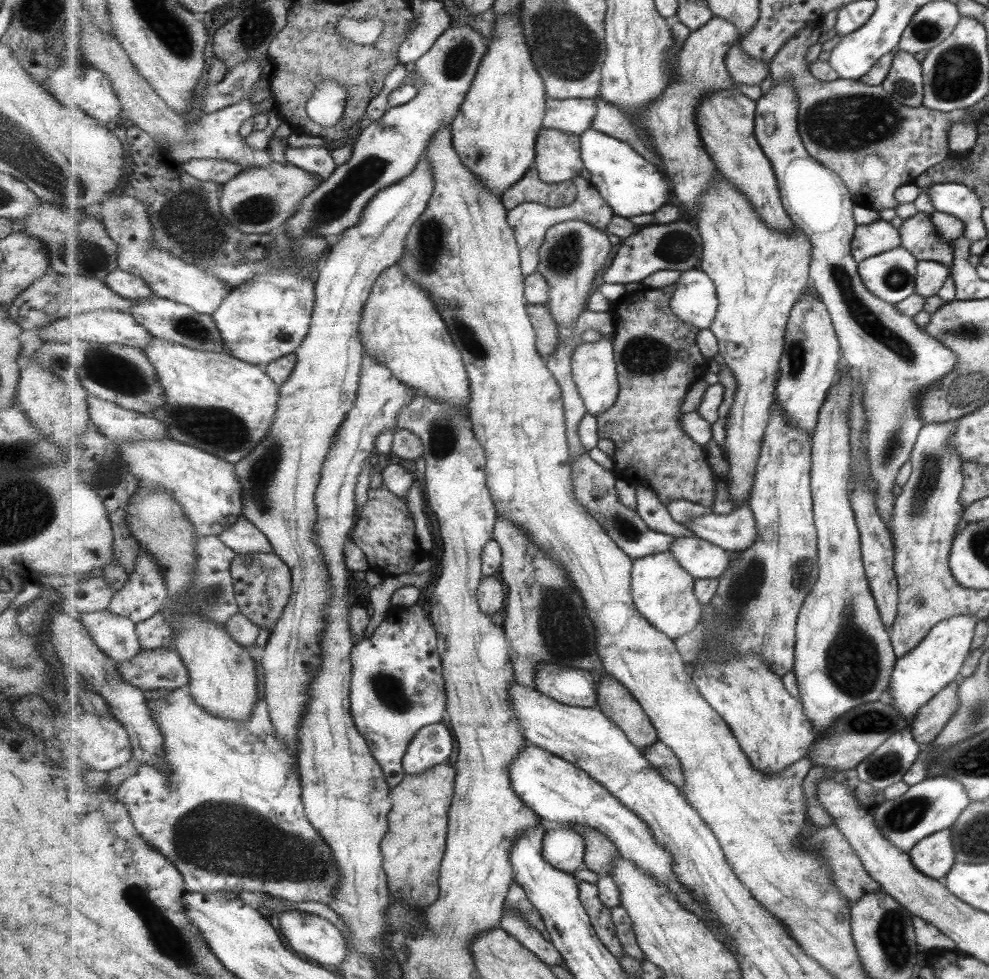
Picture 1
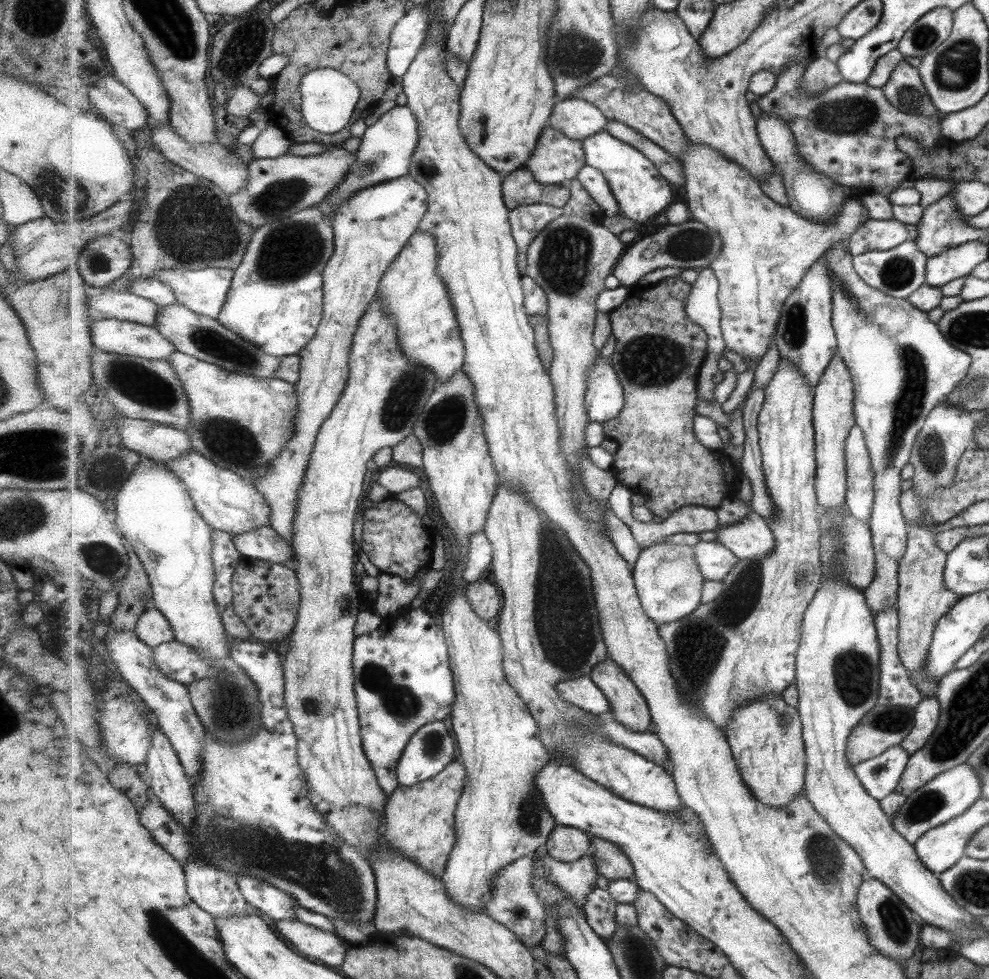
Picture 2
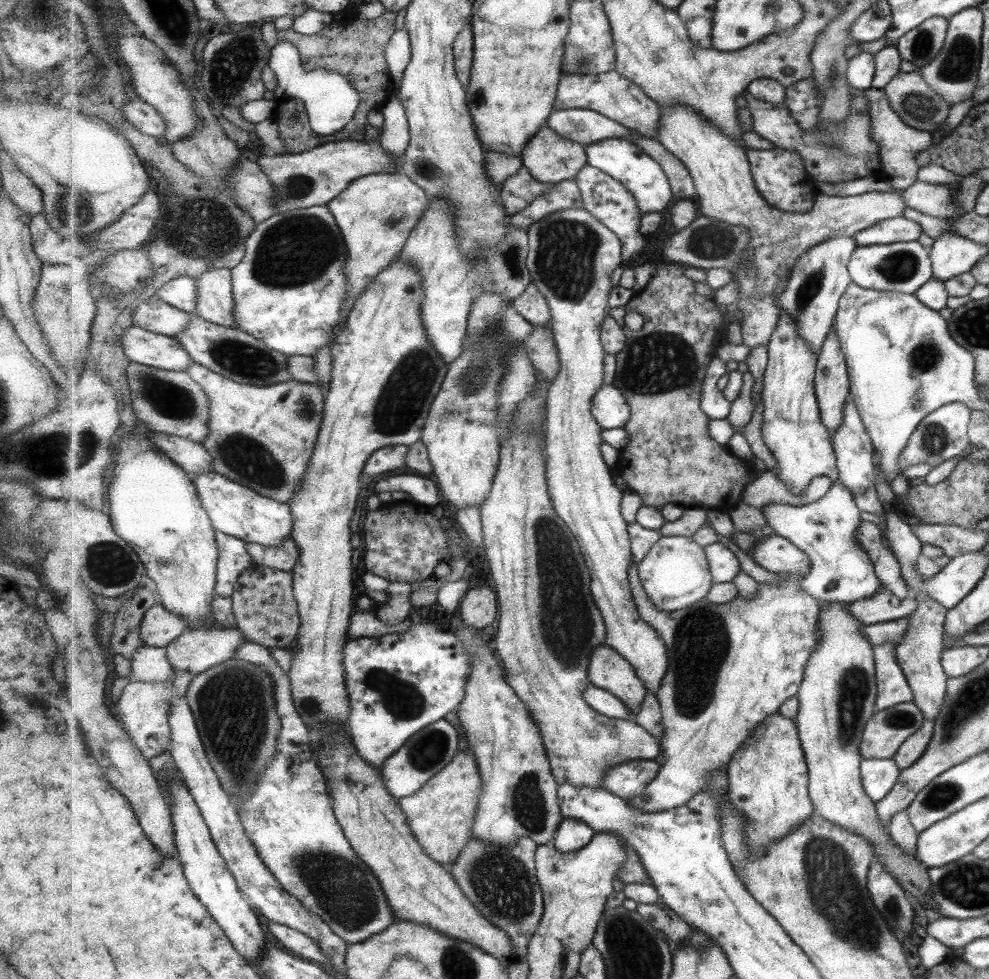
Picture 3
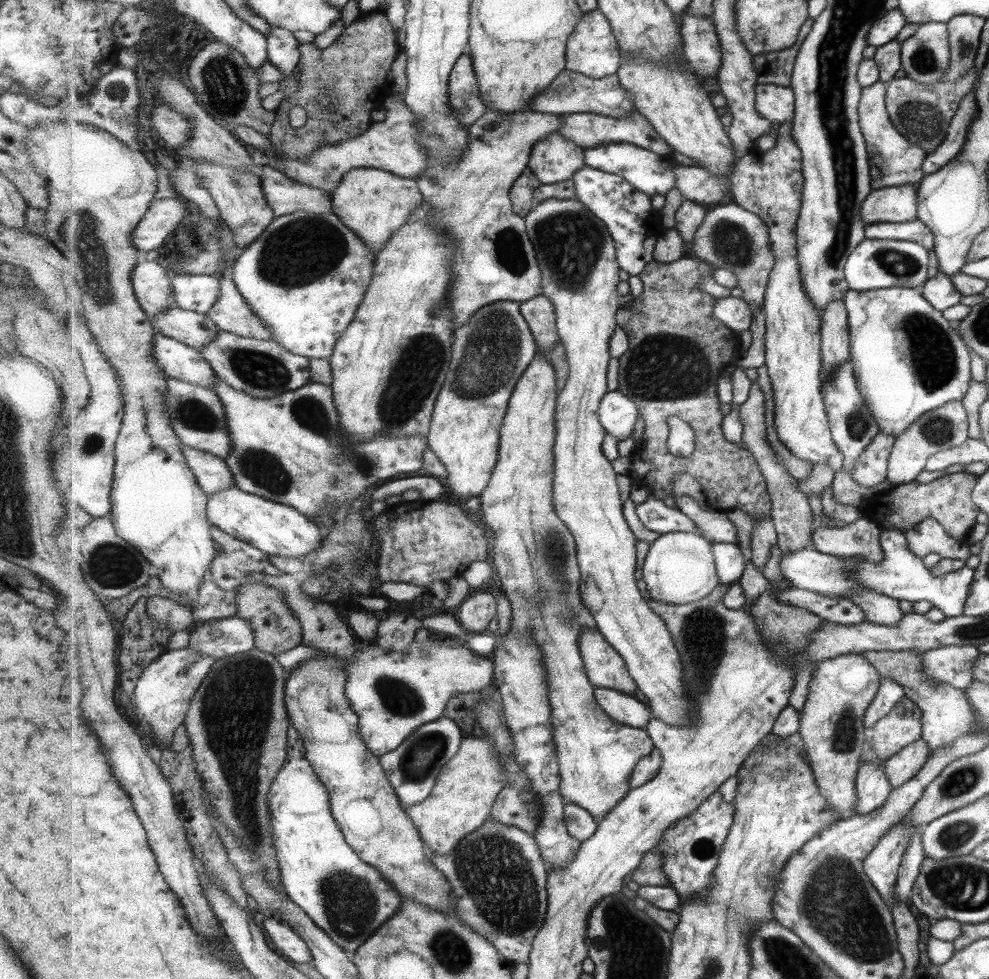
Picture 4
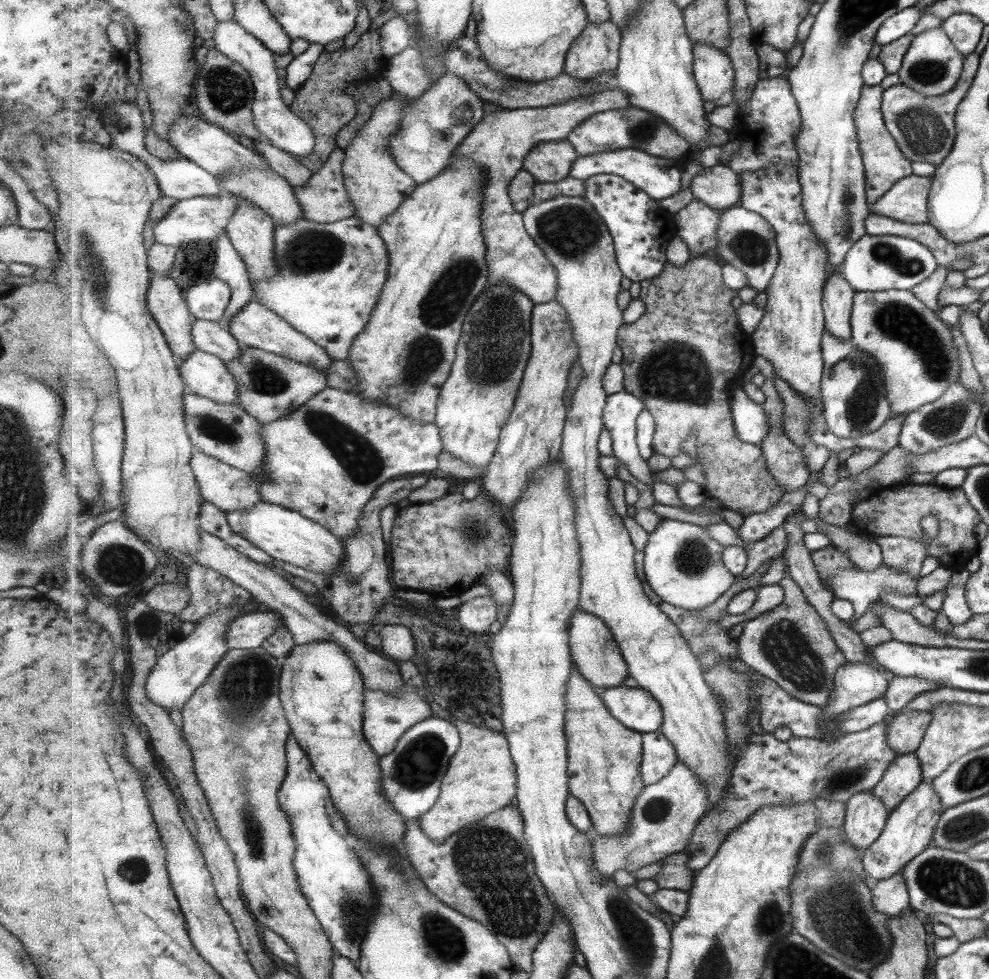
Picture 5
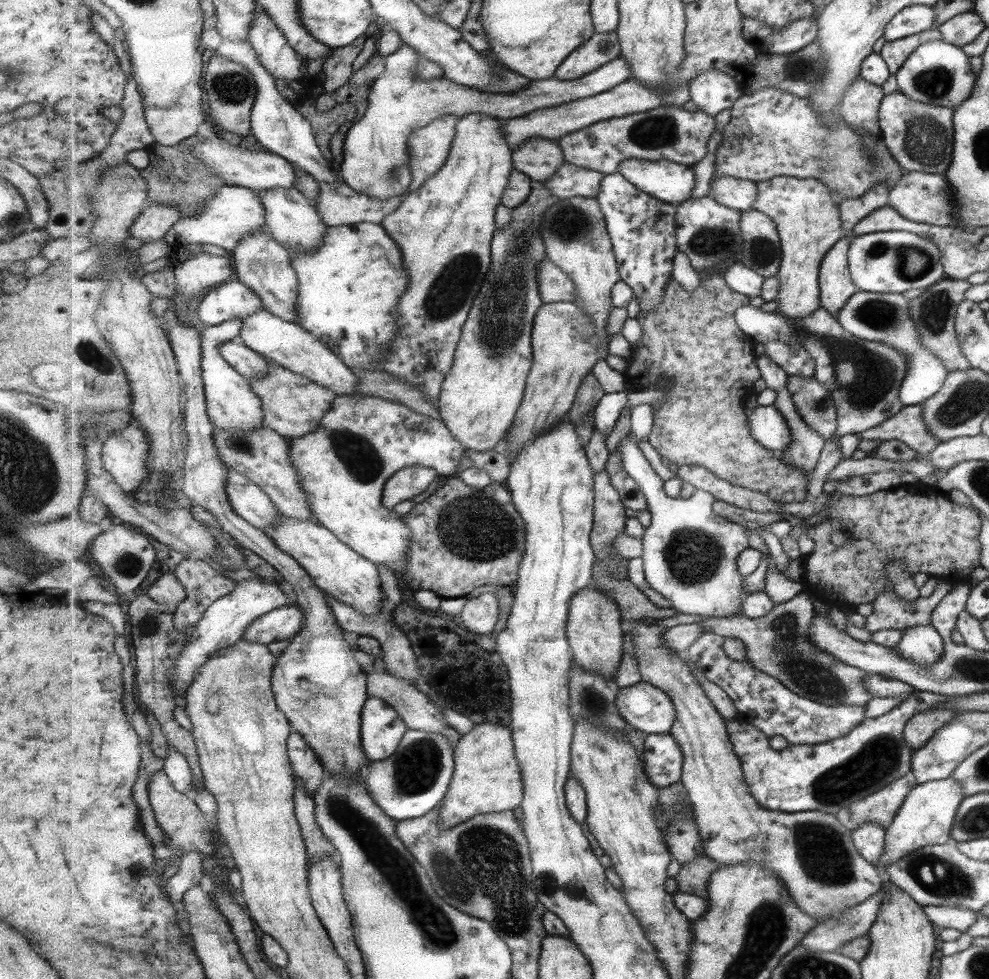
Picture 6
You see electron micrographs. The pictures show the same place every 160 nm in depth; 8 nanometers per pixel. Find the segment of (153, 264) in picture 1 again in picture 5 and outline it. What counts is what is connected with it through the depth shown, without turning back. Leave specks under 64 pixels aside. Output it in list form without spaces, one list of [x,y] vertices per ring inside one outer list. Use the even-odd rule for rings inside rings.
[[[253,300],[245,308],[242,308],[227,328],[244,346],[253,346],[253,348],[265,350],[272,354],[285,356],[305,366],[316,368],[323,373],[328,372],[335,361],[319,346],[318,342],[311,340],[306,334],[287,322],[287,319],[281,318],[274,310],[260,303],[259,300]]]

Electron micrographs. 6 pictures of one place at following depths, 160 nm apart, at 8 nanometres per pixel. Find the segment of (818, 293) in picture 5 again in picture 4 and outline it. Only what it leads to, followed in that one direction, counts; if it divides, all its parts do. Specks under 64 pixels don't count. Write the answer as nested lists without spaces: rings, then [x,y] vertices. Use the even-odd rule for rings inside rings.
[[[793,120],[780,126],[774,149],[760,151],[754,148],[742,160],[736,162],[730,174],[730,191],[738,206],[753,211],[767,223],[770,228],[773,250],[777,256],[777,263],[774,266],[774,272],[771,273],[763,305],[767,317],[766,365],[775,389],[776,425],[779,436],[799,458],[811,461],[814,466],[828,464],[838,471],[844,466],[845,455],[832,434],[822,391],[822,312],[816,307],[814,300],[807,292],[803,280],[802,262],[798,257],[798,227],[800,211],[803,208],[805,181],[803,179],[802,150],[795,143],[795,139],[791,137],[791,130],[793,130]],[[878,431],[869,446],[859,455],[852,475],[854,481],[865,488],[878,488],[886,480],[886,464],[895,437]]]

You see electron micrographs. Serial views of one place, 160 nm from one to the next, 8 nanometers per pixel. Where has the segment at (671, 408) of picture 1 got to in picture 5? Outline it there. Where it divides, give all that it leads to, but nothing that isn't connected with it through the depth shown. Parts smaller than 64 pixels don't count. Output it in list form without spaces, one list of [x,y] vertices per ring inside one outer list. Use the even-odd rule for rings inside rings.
[[[697,257],[691,259],[685,266],[675,266],[668,261],[666,269],[657,278],[642,282],[639,297],[644,303],[646,311],[637,322],[633,324],[625,323],[622,328],[619,329],[618,347],[621,347],[624,352],[624,359],[621,365],[624,368],[624,385],[626,386],[626,390],[631,394],[637,395],[640,399],[643,399],[645,408],[649,409],[651,414],[655,417],[656,433],[654,436],[654,449],[656,452],[667,456],[671,460],[671,466],[673,466],[673,468],[682,470],[682,468],[691,466],[695,462],[696,457],[692,457],[689,453],[686,453],[682,449],[682,444],[684,444],[690,436],[696,434],[697,457],[699,457],[699,460],[703,463],[705,472],[708,474],[708,484],[705,486],[706,496],[711,499],[719,500],[723,508],[741,512],[743,516],[748,517],[750,514],[767,512],[769,509],[772,509],[773,506],[777,505],[778,502],[782,500],[786,492],[772,475],[767,464],[766,454],[761,446],[743,442],[742,439],[738,437],[738,430],[735,426],[732,395],[737,388],[741,387],[741,378],[745,370],[751,368],[757,357],[752,335],[742,329],[738,321],[738,309],[736,306],[733,306],[733,298],[737,298],[737,294],[739,294],[738,290],[725,286],[725,282],[723,282],[723,266],[721,266],[719,262],[715,262],[715,260],[710,260],[708,257]]]

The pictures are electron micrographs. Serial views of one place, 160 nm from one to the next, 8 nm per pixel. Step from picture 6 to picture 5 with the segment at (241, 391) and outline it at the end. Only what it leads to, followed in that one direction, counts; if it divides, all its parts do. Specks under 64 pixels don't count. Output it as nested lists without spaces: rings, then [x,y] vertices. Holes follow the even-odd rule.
[[[226,231],[222,236],[218,236],[215,241],[216,261],[214,264],[214,274],[224,280],[233,289],[233,296],[230,300],[230,307],[225,313],[223,326],[229,326],[241,312],[253,300],[257,300],[249,271],[245,261],[241,258],[239,251],[233,246],[232,240]],[[195,349],[186,359],[179,360],[179,371],[187,384],[187,390],[210,398],[219,404],[238,404],[238,394],[240,393],[238,382],[223,359]]]

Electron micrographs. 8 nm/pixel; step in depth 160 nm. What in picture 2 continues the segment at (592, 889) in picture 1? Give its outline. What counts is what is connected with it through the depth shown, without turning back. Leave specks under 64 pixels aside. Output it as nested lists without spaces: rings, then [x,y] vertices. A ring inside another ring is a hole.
[[[598,887],[588,896],[586,902],[588,923],[601,938],[604,938],[605,942],[608,942],[619,926],[615,918],[617,903],[608,889],[602,890]]]

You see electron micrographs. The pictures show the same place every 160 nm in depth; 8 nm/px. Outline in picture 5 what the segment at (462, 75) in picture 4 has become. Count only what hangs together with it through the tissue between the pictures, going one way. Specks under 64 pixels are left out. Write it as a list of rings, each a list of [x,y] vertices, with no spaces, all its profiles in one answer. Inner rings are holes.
[[[446,73],[425,95],[413,100],[397,135],[389,139],[399,166],[419,185],[432,181],[454,162],[454,154],[461,143],[485,118],[485,101],[471,91],[471,86],[455,74]],[[335,150],[325,163],[325,166],[314,173],[311,180],[307,183],[307,186],[294,186],[298,194],[297,200],[299,200],[301,208],[303,208],[304,218],[313,222],[331,224],[333,222],[339,222],[344,218],[353,218],[357,215],[357,208],[351,202],[351,195],[346,187],[346,178],[344,175],[345,159],[345,150]]]

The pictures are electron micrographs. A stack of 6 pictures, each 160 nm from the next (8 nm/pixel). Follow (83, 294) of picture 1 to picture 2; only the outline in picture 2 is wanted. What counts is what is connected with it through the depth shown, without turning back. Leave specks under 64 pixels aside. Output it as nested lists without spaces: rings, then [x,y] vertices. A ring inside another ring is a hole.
[[[110,287],[92,289],[90,298],[88,303],[93,321],[115,318],[155,327],[162,312],[162,306],[131,291],[115,292]]]

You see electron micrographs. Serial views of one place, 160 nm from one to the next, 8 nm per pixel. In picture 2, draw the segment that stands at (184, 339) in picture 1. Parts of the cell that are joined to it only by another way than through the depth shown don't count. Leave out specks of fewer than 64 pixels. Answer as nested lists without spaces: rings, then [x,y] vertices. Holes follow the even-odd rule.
[[[179,302],[162,307],[162,312],[158,316],[158,325],[155,328],[175,343],[178,352],[222,366],[225,370],[230,370],[235,374],[271,378],[282,366],[282,358],[275,358],[275,356],[263,352],[255,343],[247,342],[242,336],[229,330],[218,320],[197,314]]]

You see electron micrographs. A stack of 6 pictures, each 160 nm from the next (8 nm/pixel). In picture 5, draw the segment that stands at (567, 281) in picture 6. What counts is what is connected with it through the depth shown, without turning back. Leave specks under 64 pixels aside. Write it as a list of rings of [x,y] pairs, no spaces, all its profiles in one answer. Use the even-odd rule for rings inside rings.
[[[612,87],[601,94],[595,94],[591,98],[579,98],[579,100],[569,100],[565,104],[557,106],[547,106],[547,108],[521,108],[516,110],[503,109],[491,115],[485,115],[485,118],[471,132],[471,135],[461,143],[459,149],[454,154],[456,161],[461,155],[471,157],[477,161],[488,174],[488,187],[486,188],[485,203],[483,203],[483,230],[486,236],[487,258],[490,264],[490,281],[488,288],[497,283],[507,283],[509,286],[517,287],[522,290],[533,302],[547,304],[558,297],[559,279],[556,266],[552,265],[546,252],[535,242],[535,239],[527,232],[526,222],[523,213],[519,213],[514,208],[513,200],[510,197],[511,181],[522,171],[525,157],[541,143],[563,141],[574,133],[577,127],[583,125],[592,116],[607,111],[620,109],[629,109],[631,102],[623,90]]]

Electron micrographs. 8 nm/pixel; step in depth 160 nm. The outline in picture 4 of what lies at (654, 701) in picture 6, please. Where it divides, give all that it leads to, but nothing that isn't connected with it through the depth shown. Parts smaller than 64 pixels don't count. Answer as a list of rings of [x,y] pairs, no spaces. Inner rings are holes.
[[[597,687],[595,695],[598,703],[617,722],[646,729],[652,721],[653,710],[647,708],[645,703],[635,698],[634,695],[623,694],[605,687]]]

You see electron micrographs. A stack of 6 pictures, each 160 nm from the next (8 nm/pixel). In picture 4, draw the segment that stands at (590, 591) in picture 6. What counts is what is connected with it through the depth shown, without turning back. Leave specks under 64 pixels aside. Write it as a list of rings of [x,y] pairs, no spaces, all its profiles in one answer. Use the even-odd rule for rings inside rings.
[[[587,627],[584,632],[580,636],[579,646],[590,682],[596,688],[605,687],[627,695],[637,692],[637,684],[623,655],[607,642],[597,627]]]

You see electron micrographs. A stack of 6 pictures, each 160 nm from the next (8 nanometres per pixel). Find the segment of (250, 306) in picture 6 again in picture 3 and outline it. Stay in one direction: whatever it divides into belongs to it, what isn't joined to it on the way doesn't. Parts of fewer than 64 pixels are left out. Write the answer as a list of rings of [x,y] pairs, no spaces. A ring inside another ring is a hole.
[[[182,276],[164,284],[156,293],[167,304],[193,313],[198,308],[199,289],[197,279]]]

